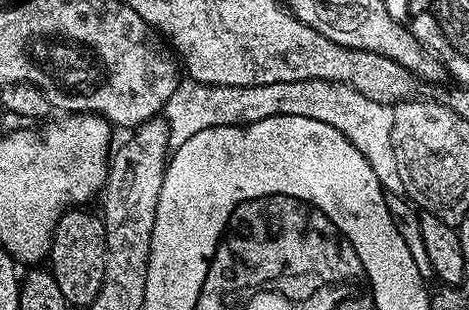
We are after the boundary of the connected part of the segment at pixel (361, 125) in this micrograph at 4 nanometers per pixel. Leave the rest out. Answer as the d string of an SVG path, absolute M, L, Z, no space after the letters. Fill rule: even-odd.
M316 78L258 86L204 86L201 82L181 80L167 100L163 121L169 128L169 145L176 148L187 144L195 132L203 132L212 126L244 126L280 114L307 116L311 120L331 124L331 128L343 132L343 136L347 136L347 140L351 140L351 144L355 144L355 148L369 161L386 191L401 190L399 168L395 168L395 152L391 152L393 106L371 100L343 82Z

